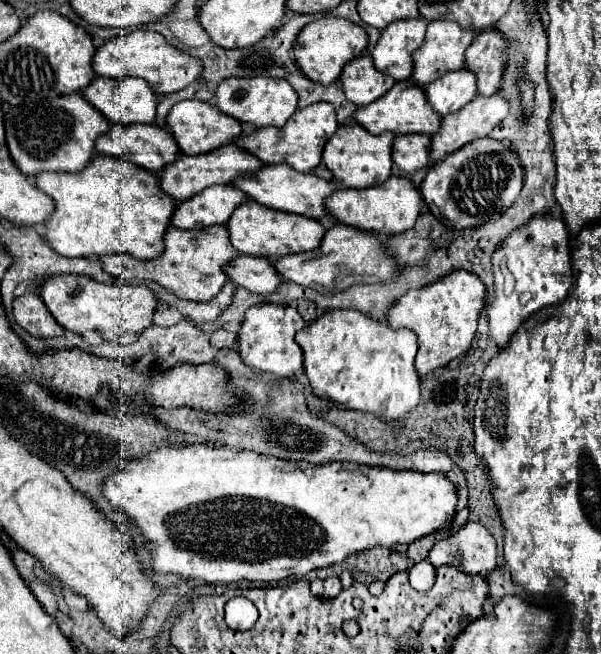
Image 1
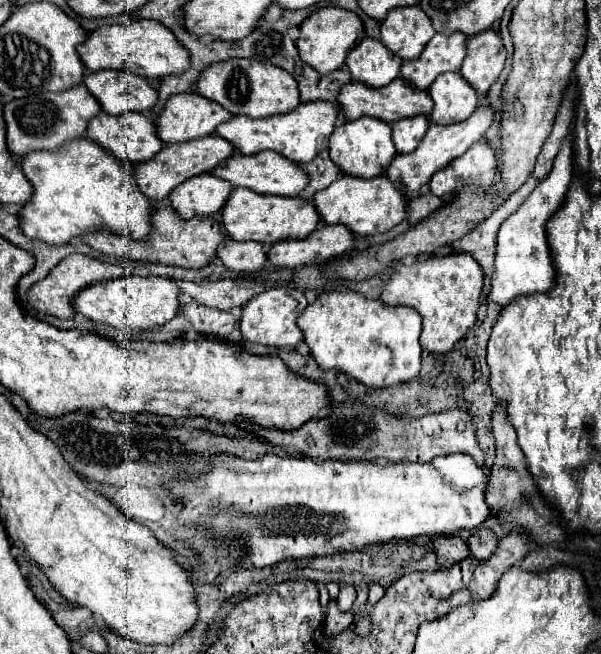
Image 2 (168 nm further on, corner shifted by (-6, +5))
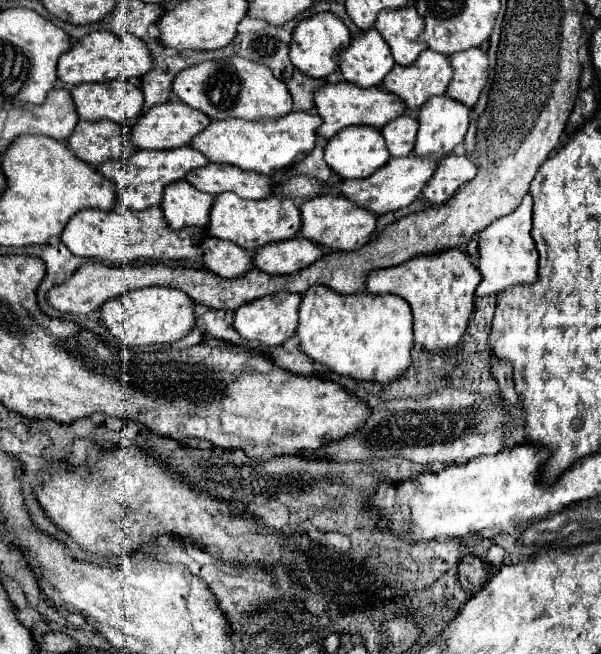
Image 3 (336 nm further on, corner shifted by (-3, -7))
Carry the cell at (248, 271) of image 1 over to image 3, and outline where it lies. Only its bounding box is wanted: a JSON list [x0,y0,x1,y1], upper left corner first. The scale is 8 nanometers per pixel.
[200,236,252,278]

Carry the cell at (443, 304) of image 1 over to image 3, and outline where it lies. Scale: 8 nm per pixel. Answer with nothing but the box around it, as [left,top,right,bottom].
[366,248,482,350]

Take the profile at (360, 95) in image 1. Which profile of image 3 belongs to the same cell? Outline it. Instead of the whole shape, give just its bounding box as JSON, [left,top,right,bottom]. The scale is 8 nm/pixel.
[338,28,394,88]

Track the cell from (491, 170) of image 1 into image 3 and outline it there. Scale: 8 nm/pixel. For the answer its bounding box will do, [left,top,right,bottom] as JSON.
[424,154,476,204]

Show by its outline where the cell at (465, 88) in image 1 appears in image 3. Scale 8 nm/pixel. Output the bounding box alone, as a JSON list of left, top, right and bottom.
[414,96,470,158]

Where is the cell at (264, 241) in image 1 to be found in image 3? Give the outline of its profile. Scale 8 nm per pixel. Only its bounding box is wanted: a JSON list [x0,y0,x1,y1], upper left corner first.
[206,192,300,252]

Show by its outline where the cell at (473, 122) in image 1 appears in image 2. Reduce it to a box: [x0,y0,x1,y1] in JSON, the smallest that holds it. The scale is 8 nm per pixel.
[387,102,495,192]

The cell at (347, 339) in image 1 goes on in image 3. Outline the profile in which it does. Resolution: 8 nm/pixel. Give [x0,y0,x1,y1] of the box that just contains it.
[296,286,412,384]

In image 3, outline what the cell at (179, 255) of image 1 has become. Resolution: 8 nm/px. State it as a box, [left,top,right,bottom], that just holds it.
[60,206,202,264]

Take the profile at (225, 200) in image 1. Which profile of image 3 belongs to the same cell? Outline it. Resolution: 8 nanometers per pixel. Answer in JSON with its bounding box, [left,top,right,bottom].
[162,180,214,228]

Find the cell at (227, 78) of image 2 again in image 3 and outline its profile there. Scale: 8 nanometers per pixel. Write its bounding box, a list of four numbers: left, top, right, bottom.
[172,56,292,120]

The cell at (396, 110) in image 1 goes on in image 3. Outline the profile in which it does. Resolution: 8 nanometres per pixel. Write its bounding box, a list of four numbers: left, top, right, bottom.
[314,82,406,140]

